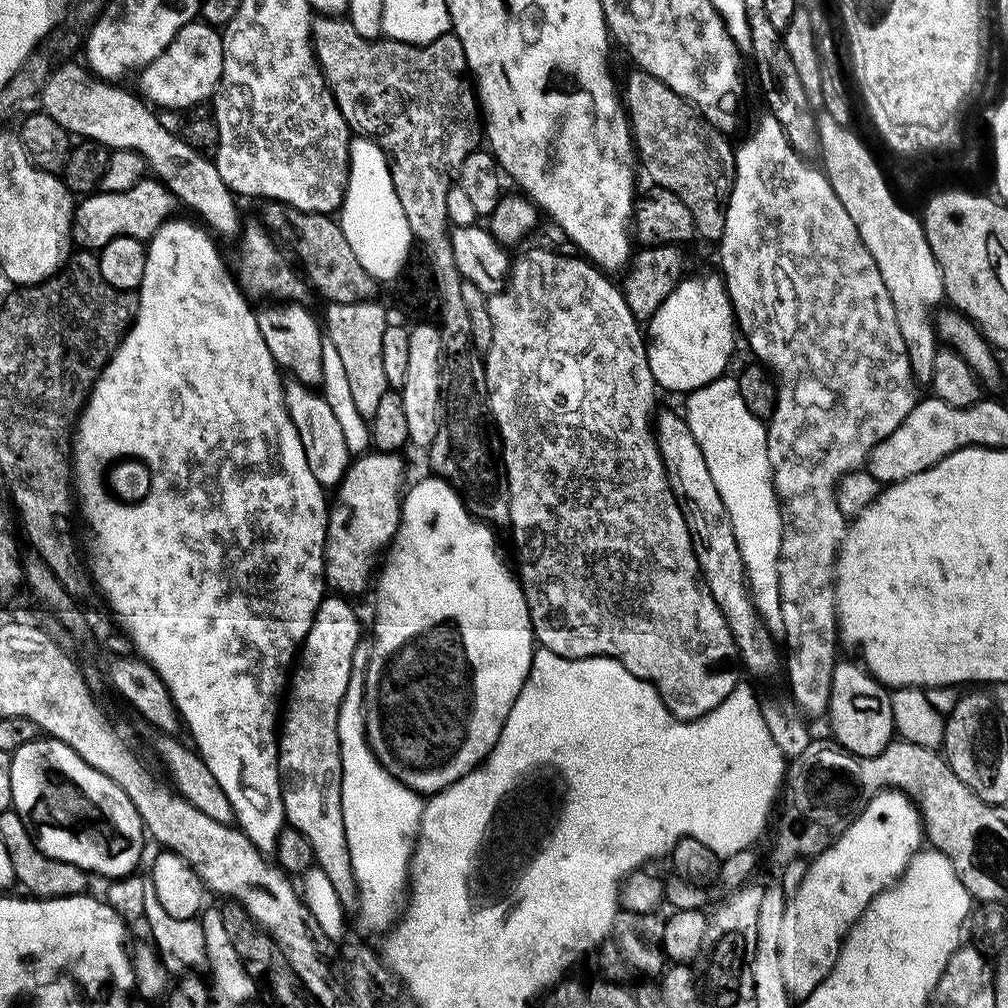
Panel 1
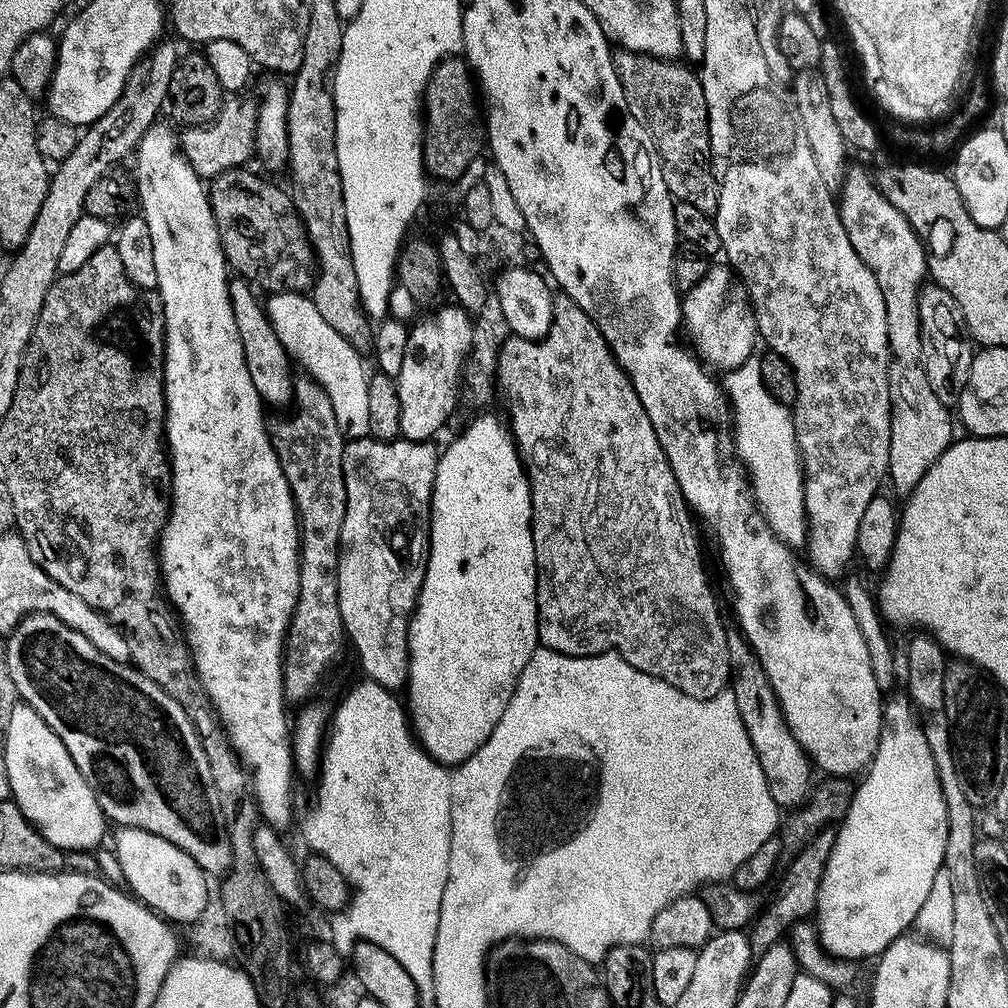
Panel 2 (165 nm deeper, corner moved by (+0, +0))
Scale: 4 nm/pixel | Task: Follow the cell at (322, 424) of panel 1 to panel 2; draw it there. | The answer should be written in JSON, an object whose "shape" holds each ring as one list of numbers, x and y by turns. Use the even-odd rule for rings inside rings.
{"shape":[[233,279,228,289,232,299,234,318,238,322,238,334,242,338,242,350,246,354,246,366,250,370,250,378,261,400,271,402,271,400,284,400,287,396,289,399,294,392,294,376,293,373,288,373,290,359,282,342,279,341,278,334,272,329,261,301,256,301,251,286,244,280]]}

